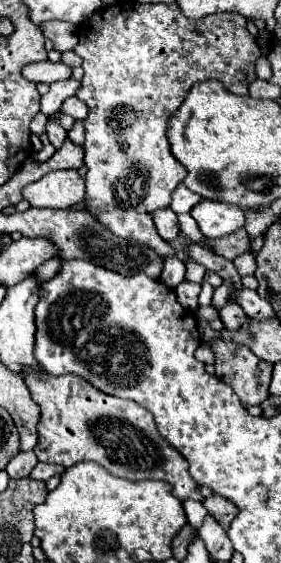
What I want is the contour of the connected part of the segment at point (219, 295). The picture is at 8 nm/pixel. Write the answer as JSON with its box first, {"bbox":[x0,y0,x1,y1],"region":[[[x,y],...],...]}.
{"bbox":[212,281,232,311],"region":[[[224,281],[224,285],[220,285],[216,291],[214,291],[214,299],[212,299],[212,307],[216,309],[216,311],[220,311],[222,309],[222,305],[226,303],[226,297],[228,297],[228,291],[230,291],[232,287],[230,287],[230,283],[226,283]]]}

